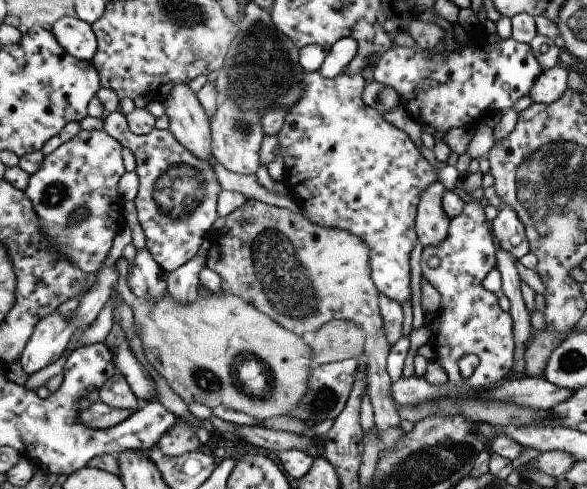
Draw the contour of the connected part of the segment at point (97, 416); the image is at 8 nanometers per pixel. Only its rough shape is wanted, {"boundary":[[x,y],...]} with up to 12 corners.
{"boundary":[[139,400],[135,410],[113,408],[103,401],[95,401],[87,410],[77,414],[79,422],[105,430],[144,407]]}

